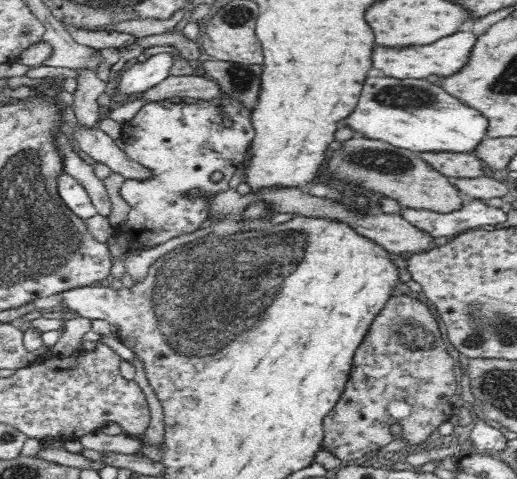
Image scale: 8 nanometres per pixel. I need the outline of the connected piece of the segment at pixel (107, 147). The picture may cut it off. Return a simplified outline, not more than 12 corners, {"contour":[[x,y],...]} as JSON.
{"contour":[[98,127],[81,128],[74,137],[96,162],[126,179],[145,181],[153,170],[131,160]]}

